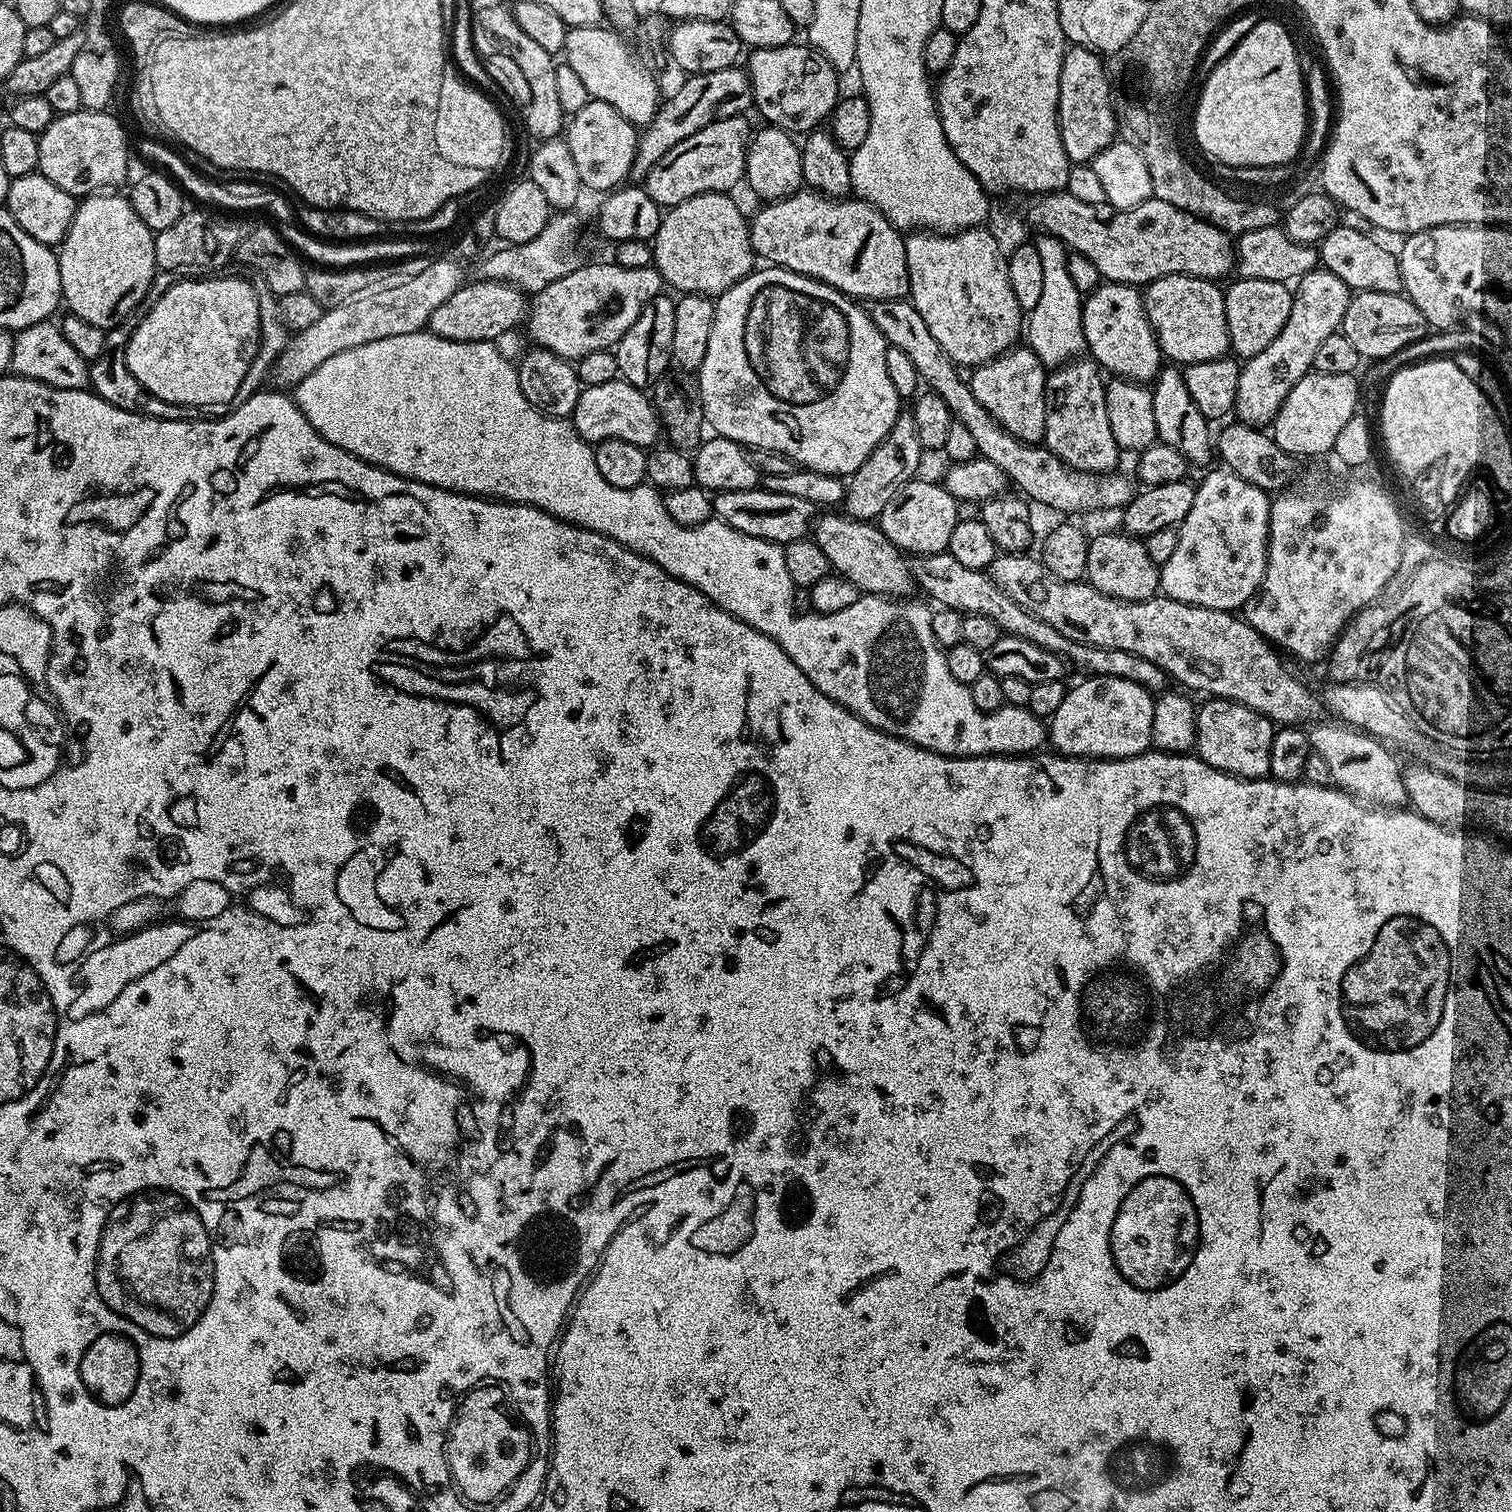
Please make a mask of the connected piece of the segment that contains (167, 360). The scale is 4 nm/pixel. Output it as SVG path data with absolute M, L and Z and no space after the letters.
M245 277L175 281L153 304L124 346L124 360L145 391L173 407L229 405L260 345L257 295Z

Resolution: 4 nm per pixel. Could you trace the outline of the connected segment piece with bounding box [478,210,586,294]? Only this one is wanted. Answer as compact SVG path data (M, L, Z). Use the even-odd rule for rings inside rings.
M560 210L549 215L546 226L542 226L538 238L521 244L504 244L497 252L492 252L480 264L478 272L481 280L504 280L525 294L535 294L546 290L550 282L566 278L574 270L586 263L586 256L580 249L580 220L572 210Z

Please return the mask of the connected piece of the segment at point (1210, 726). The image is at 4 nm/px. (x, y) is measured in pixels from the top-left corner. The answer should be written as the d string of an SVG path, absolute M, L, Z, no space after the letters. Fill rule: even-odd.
M1219 698L1205 699L1204 705L1196 708L1196 743L1195 755L1205 760L1210 766L1222 770L1231 776L1241 776L1244 780L1262 780L1270 773L1270 742L1274 738L1276 728L1260 712L1250 710L1233 700Z

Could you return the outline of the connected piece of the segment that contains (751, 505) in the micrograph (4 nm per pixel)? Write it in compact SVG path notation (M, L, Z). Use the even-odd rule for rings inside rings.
M763 486L750 490L717 492L712 496L712 511L715 519L734 526L734 530L781 546L805 539L813 531L818 516L817 505L805 496L778 494Z

